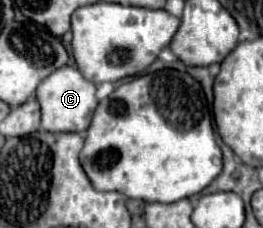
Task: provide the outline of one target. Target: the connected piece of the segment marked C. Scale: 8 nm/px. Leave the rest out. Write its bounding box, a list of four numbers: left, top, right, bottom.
[36,66,98,132]

